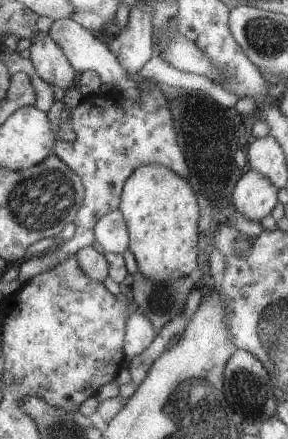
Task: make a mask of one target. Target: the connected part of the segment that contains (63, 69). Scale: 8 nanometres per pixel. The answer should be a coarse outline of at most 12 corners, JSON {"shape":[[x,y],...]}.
{"shape":[[46,32],[31,37],[31,61],[53,87],[74,87],[77,74]]}

